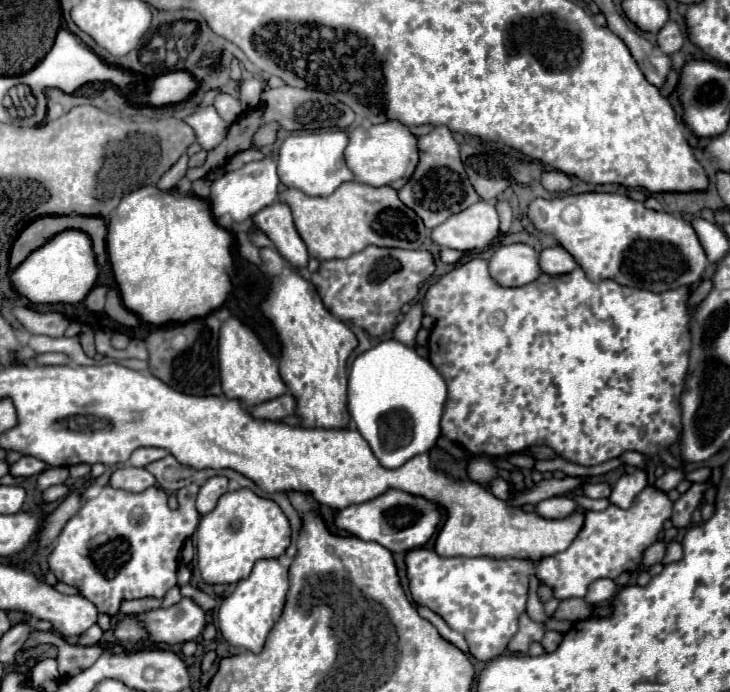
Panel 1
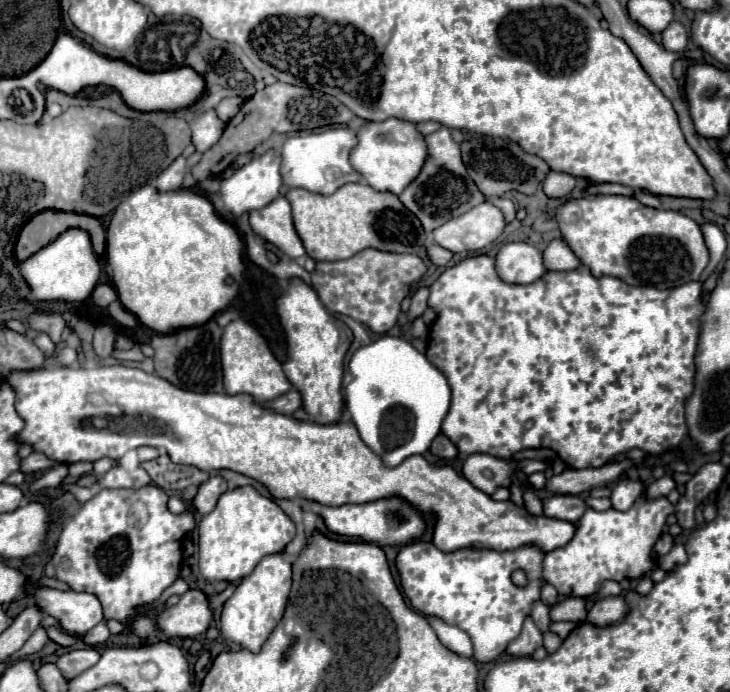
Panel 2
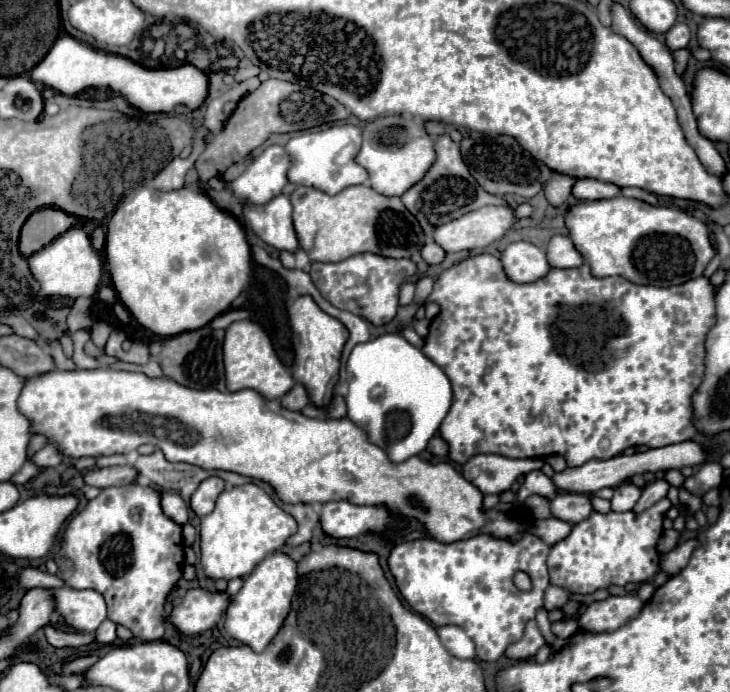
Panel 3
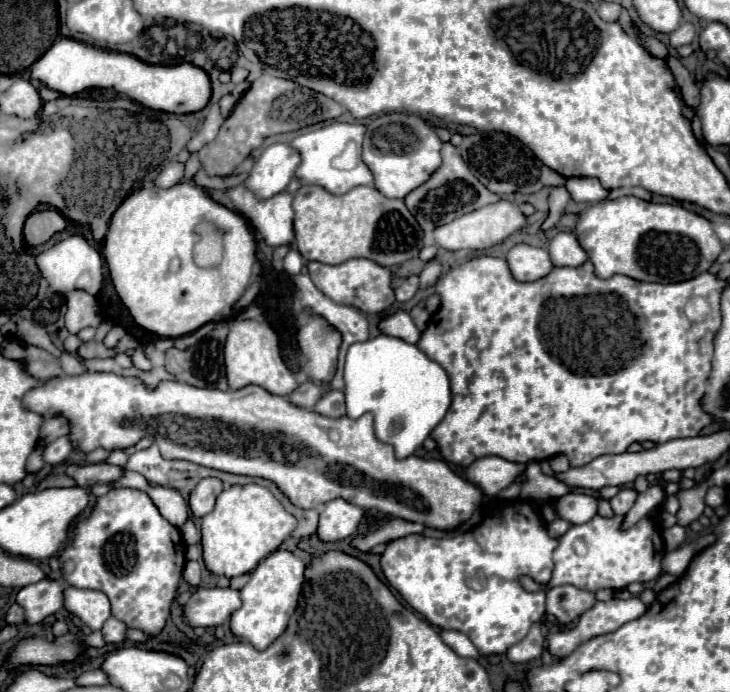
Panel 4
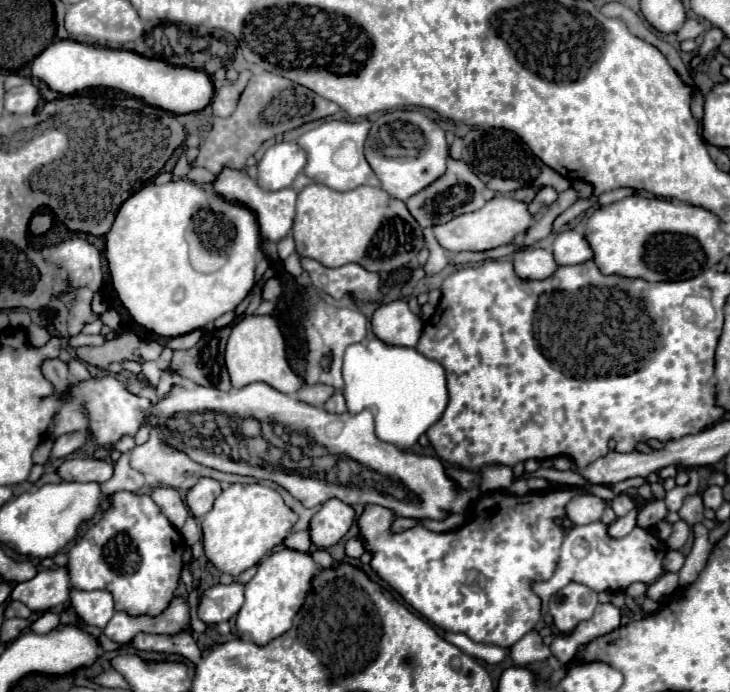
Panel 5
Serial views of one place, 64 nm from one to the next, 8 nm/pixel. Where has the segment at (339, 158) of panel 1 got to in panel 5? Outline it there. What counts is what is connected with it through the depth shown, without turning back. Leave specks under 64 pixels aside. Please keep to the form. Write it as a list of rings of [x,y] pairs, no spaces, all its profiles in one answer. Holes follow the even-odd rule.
[[[330,120],[330,122],[320,124],[318,128],[302,134],[298,138],[298,144],[300,144],[300,148],[304,148],[304,152],[308,156],[304,174],[308,178],[312,178],[312,182],[324,184],[338,192],[348,192],[362,184],[378,186],[378,178],[364,158],[364,140],[368,136],[368,130],[370,130],[368,120],[362,120],[362,122]]]

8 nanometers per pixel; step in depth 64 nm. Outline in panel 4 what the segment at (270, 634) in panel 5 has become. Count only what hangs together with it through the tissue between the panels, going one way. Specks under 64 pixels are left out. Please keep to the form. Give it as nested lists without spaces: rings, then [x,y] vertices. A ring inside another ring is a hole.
[[[276,550],[264,558],[250,574],[250,580],[240,590],[242,606],[230,616],[230,630],[234,636],[244,638],[256,650],[268,648],[288,626],[292,612],[296,610],[298,594],[304,582],[304,562],[292,552]]]

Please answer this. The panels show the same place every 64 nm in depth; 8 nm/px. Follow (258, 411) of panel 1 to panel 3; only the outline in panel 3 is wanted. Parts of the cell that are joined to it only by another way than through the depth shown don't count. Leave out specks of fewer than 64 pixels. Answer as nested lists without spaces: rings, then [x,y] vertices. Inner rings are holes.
[[[296,384],[286,396],[280,398],[280,404],[284,404],[284,408],[288,410],[302,410],[306,404],[310,404],[310,398],[306,388],[302,384]]]

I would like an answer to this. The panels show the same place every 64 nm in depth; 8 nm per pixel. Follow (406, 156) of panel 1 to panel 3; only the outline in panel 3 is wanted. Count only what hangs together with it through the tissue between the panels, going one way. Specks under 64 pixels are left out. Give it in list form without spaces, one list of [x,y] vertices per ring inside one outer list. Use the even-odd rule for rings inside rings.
[[[392,114],[376,118],[362,128],[362,148],[356,162],[368,172],[368,182],[376,192],[384,196],[402,196],[428,172],[434,158],[434,142],[432,136],[426,134],[422,120]]]

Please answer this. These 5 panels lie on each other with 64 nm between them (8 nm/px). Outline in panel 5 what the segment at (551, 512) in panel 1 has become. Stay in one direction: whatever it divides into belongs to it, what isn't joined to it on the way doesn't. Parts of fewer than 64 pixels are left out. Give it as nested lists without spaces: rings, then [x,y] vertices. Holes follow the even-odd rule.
[[[576,494],[566,504],[566,518],[576,526],[590,524],[600,520],[604,508],[606,508],[606,502],[602,498],[596,498],[590,494]]]

